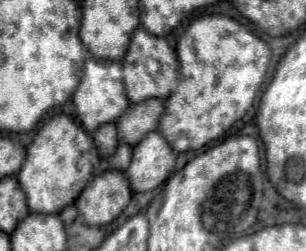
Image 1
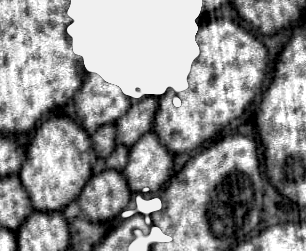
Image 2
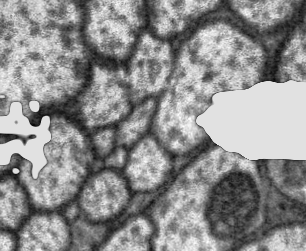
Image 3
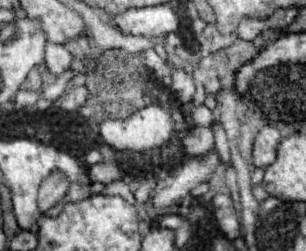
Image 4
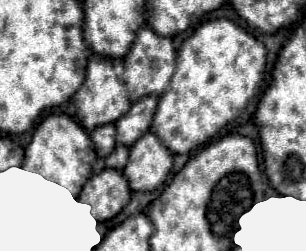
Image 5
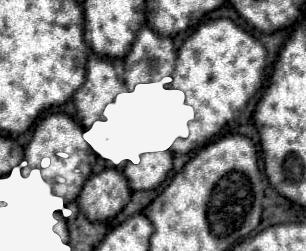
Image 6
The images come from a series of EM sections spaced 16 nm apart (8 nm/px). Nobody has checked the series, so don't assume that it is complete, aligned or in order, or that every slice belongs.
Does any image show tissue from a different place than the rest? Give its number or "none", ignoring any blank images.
4

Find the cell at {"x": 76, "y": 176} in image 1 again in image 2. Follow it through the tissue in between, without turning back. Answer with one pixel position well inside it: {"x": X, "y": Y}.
{"x": 61, "y": 159}

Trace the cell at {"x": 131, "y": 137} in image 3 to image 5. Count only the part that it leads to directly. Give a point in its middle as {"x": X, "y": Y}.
{"x": 131, "y": 127}

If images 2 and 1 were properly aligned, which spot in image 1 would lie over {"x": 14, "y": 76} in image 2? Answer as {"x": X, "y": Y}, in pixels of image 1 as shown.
{"x": 15, "y": 74}

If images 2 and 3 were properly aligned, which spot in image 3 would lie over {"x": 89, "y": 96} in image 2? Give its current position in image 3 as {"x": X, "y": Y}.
{"x": 92, "y": 99}

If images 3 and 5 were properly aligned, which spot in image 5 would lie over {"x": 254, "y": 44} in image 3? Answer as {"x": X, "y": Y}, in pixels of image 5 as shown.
{"x": 256, "y": 45}

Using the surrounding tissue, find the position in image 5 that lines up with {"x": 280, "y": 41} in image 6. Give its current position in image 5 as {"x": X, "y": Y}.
{"x": 280, "y": 41}

